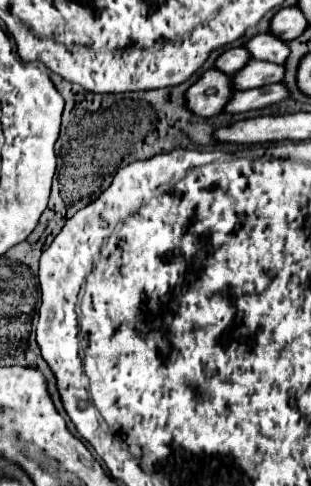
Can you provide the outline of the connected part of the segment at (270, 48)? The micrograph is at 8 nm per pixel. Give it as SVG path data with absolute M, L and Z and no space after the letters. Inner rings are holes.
M257 33L243 47L251 55L251 59L269 61L269 63L277 63L277 65L283 65L289 55L287 43L277 41L277 37L271 37L269 33Z

